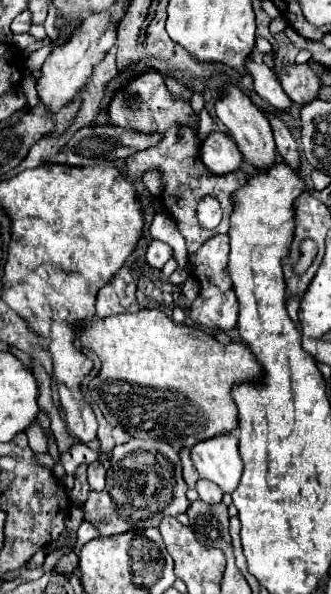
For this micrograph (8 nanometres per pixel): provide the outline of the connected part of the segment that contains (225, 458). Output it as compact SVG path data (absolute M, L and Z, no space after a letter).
M237 429L193 445L191 461L201 479L209 479L225 493L231 493L239 485L243 473L243 461L237 449Z

